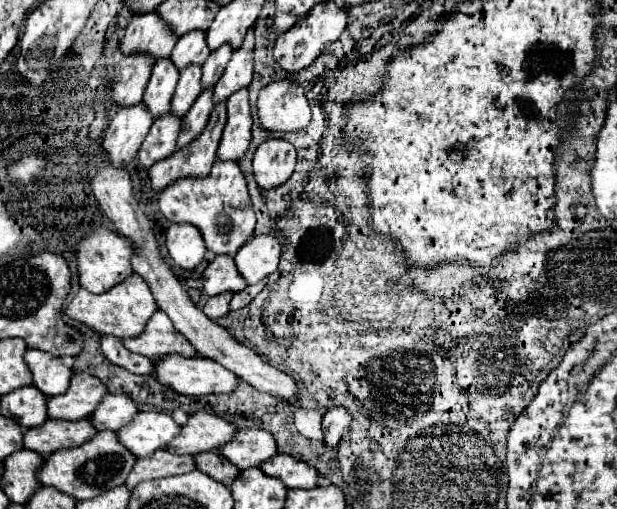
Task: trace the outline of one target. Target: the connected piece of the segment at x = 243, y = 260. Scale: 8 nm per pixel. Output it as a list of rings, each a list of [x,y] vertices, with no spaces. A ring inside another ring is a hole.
[[[258,234],[250,236],[250,240],[236,252],[234,262],[246,282],[256,284],[276,270],[280,254],[282,242],[274,234]]]

